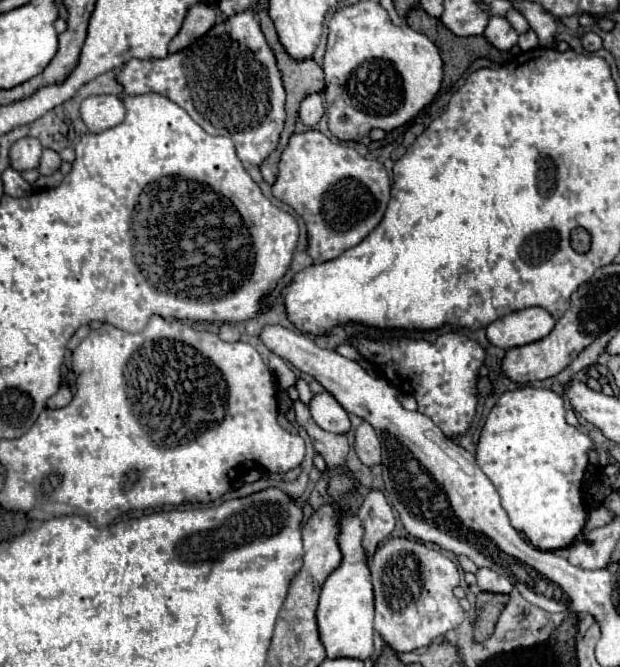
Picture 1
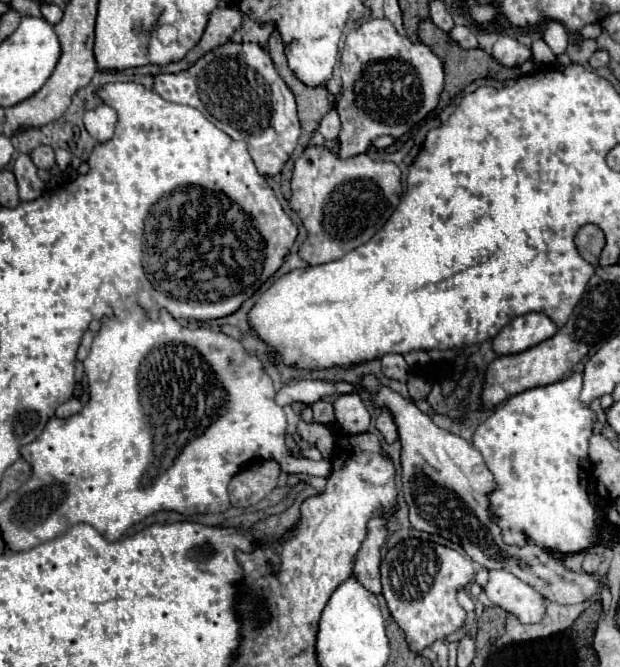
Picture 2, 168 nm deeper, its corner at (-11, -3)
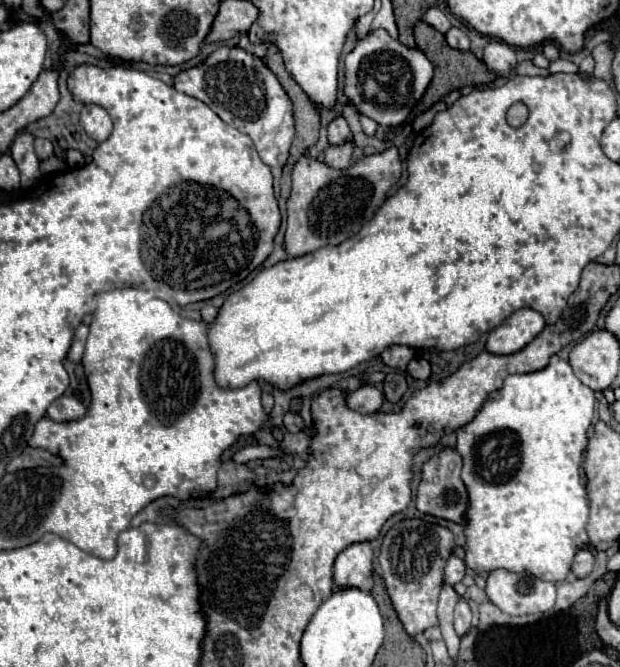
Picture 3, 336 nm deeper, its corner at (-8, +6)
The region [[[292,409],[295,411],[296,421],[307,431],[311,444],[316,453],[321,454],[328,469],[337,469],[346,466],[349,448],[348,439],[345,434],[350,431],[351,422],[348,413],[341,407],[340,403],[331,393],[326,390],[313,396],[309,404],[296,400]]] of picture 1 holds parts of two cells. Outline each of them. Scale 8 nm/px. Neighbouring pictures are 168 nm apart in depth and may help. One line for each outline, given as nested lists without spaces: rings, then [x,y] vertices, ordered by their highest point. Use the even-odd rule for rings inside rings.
[[[326,390],[313,396],[308,404],[313,421],[325,431],[347,434],[351,428],[348,413]]]
[[[296,400],[292,409],[295,411],[296,421],[307,431],[311,444],[316,453],[321,454],[328,469],[337,469],[346,466],[349,448],[345,434],[325,431],[313,421],[309,412],[308,404]]]

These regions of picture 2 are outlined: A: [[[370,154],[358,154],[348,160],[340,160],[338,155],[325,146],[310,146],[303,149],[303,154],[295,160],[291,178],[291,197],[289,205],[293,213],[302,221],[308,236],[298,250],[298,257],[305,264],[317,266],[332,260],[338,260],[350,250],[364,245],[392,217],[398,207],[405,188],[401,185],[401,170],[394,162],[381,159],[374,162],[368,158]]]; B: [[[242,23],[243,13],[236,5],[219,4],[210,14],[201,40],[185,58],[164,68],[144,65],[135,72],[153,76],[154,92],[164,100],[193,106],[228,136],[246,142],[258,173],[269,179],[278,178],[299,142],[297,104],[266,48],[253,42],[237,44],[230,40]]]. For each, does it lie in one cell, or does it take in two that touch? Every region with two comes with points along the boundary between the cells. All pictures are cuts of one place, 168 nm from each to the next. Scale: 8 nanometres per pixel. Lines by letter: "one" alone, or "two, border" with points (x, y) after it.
A: one
B: two, border (230, 41), (207, 51), (181, 71), (159, 73), (154, 77)

